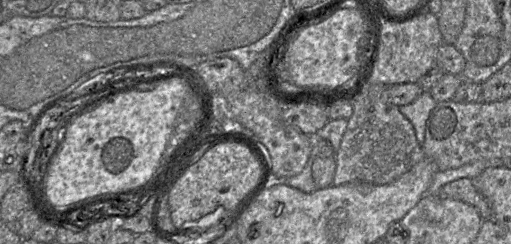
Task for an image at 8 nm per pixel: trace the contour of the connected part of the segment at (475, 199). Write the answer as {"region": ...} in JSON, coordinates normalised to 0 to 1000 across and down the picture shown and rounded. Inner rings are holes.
{"region":[[[898,730],[879,746],[859,779],[857,795],[918,832],[935,861],[945,902],[963,898],[959,840],[920,730]]]}

